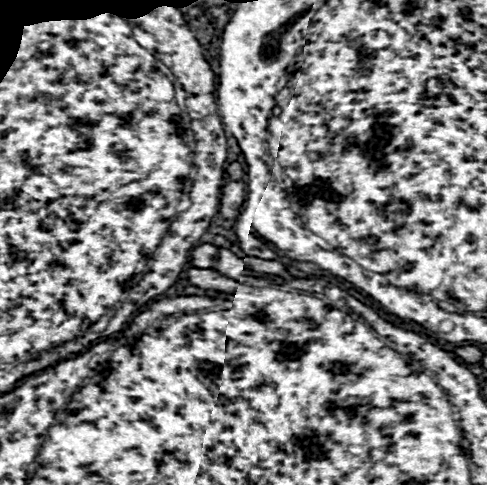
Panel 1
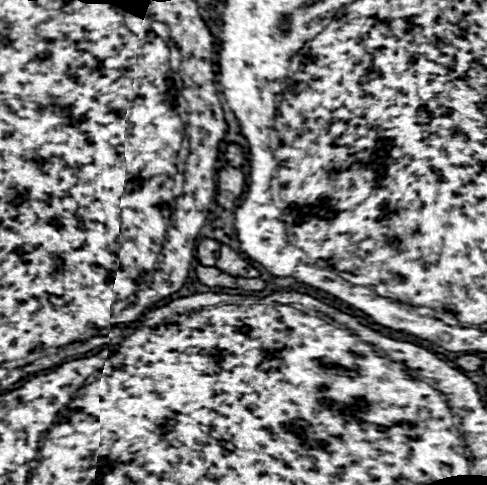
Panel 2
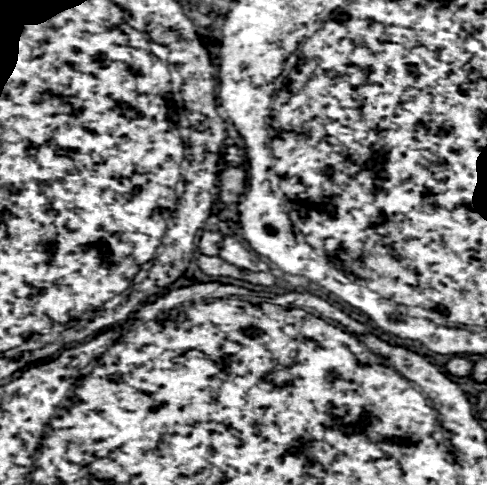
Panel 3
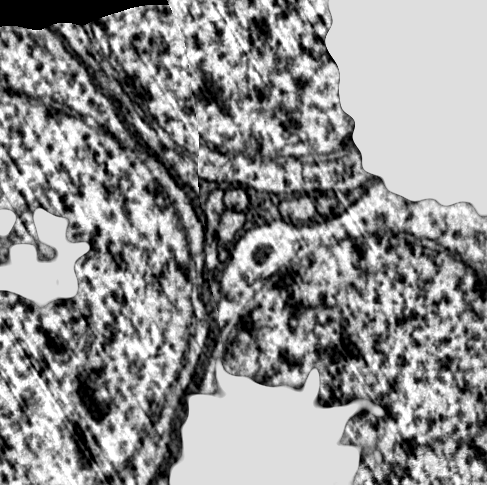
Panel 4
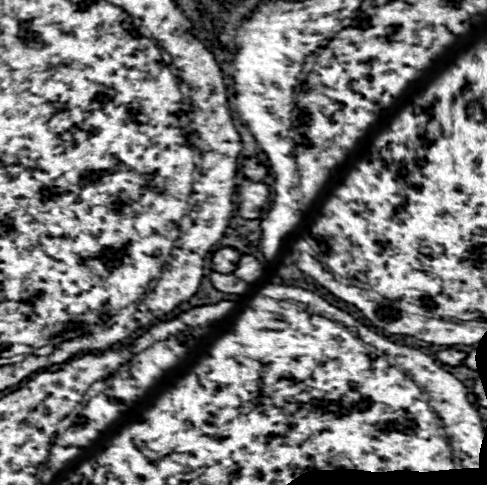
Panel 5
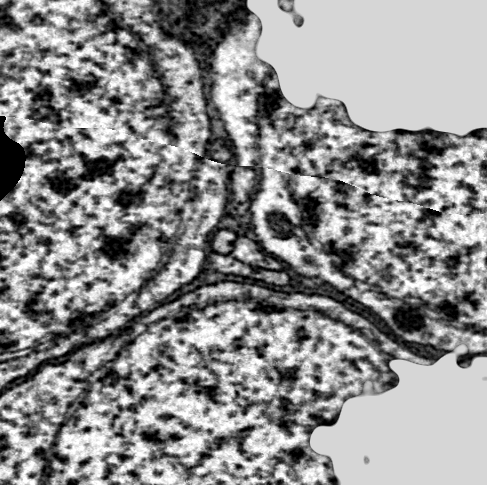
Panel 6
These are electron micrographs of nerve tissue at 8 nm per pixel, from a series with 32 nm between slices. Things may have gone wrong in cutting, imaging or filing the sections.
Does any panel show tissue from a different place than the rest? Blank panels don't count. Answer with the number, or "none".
none

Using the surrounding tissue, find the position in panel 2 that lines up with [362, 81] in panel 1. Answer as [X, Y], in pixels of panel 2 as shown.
[366, 98]

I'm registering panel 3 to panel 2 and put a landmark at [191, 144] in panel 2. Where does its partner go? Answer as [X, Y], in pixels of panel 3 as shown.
[192, 156]

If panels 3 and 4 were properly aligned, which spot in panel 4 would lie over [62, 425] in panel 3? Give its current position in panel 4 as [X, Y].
[33, 109]

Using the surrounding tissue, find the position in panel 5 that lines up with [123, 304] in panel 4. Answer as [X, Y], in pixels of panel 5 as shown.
[255, 360]

